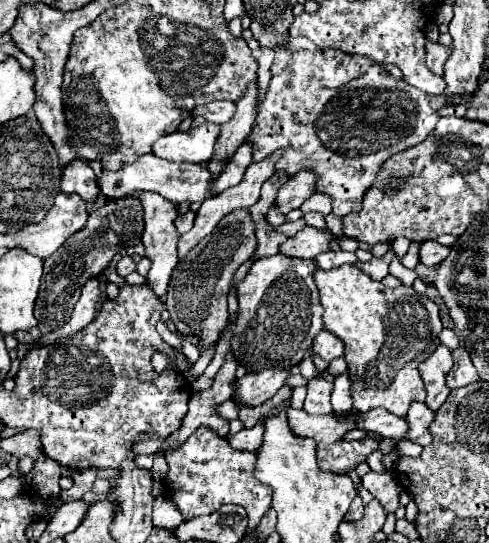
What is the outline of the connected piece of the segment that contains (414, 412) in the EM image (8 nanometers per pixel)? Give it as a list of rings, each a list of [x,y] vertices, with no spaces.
[[[412,402],[406,420],[410,422],[410,430],[406,434],[408,440],[420,444],[420,446],[430,446],[432,444],[432,434],[428,434],[428,426],[432,424],[432,418],[436,416],[434,410],[428,410],[424,402]]]

